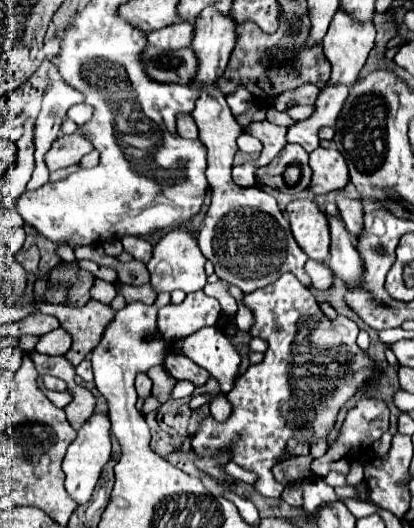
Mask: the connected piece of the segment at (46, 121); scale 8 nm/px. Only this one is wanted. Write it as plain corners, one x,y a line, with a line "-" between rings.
57,81
51,85
49,91
45,91
41,113
35,121
35,171
31,181
27,183
27,189
39,189
49,181
49,169
45,165
45,153
49,151
51,143
57,137
57,131
67,115
67,109
75,103
83,101
83,93
75,91
71,85

